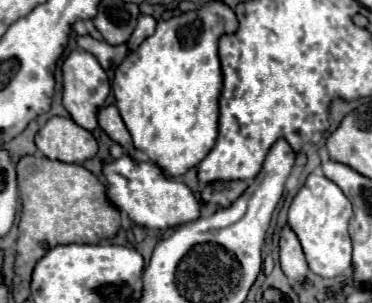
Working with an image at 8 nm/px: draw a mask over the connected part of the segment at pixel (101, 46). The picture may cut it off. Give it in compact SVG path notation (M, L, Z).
M86 34L86 36L76 36L76 44L78 44L80 48L92 52L92 54L98 58L98 62L100 62L100 66L102 66L104 70L116 68L116 66L126 58L126 54L128 54L128 46L126 46L126 44L112 46L112 44L104 42L104 40L92 38L90 34Z

